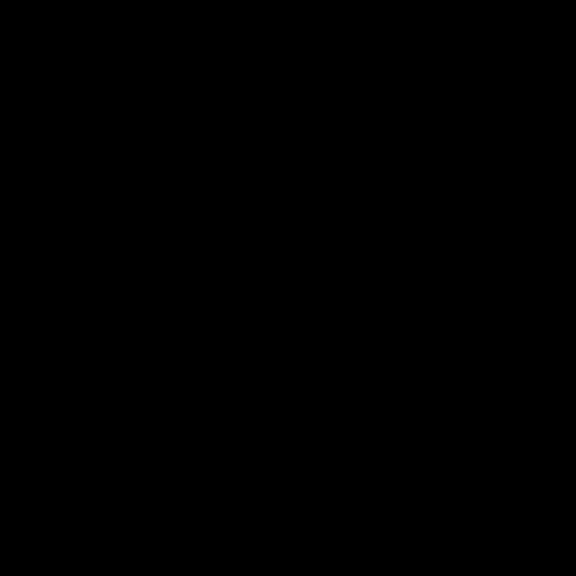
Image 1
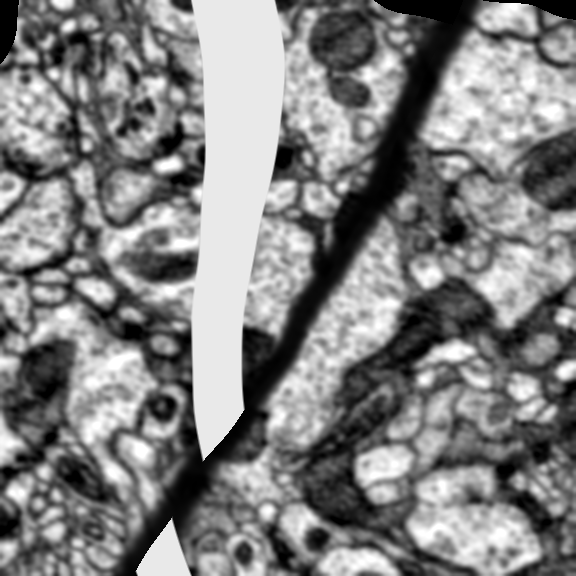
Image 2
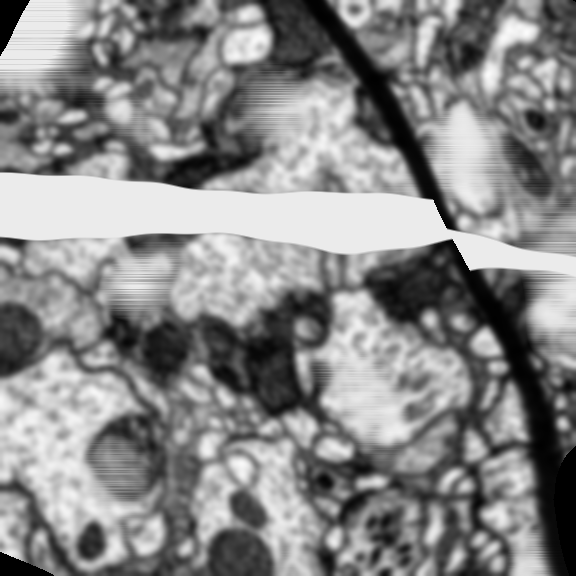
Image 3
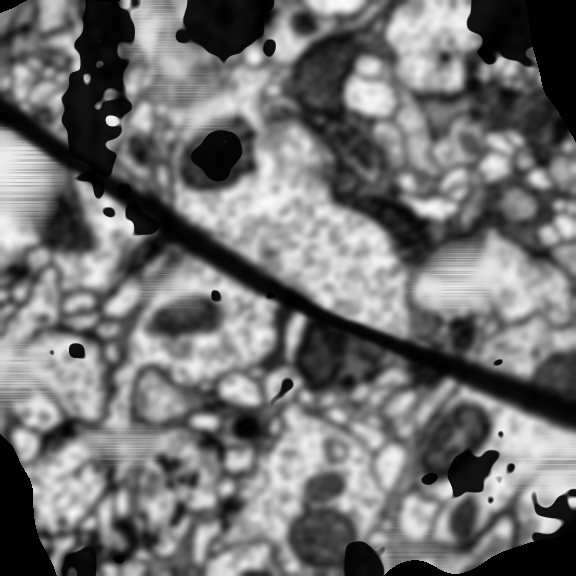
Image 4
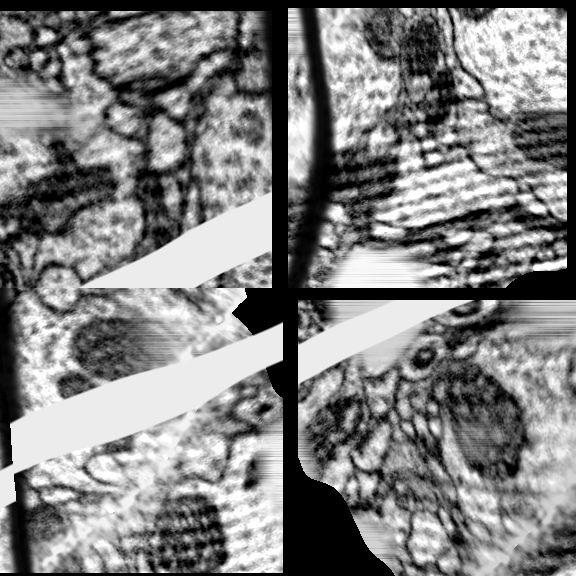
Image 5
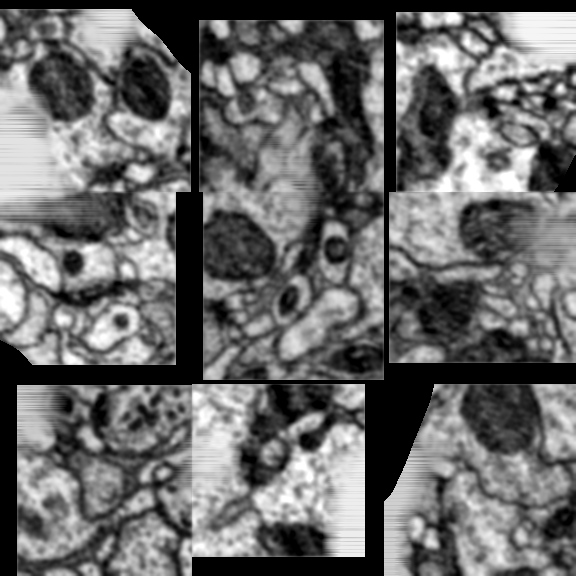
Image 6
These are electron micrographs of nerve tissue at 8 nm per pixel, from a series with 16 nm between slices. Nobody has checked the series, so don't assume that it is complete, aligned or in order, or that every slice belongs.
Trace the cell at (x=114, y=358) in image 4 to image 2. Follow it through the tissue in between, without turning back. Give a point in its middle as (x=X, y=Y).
(x=81, y=239)

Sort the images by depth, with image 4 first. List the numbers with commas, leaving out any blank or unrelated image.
4, 2, 6, 3, 5

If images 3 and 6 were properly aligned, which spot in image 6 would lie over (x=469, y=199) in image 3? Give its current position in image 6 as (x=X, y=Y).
(x=342, y=296)

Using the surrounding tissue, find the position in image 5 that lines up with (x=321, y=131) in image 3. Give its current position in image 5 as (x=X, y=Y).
(x=562, y=450)

